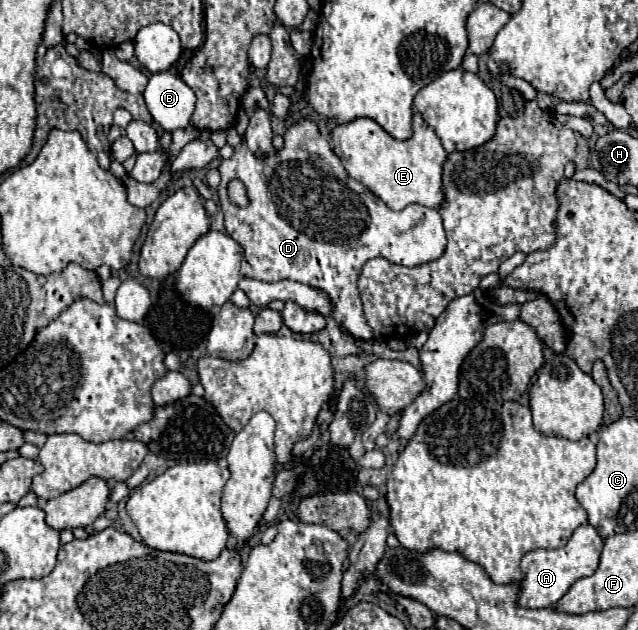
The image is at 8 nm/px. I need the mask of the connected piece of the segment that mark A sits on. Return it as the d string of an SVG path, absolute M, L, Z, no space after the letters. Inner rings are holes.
M582 524L576 528L572 538L566 546L556 550L532 550L522 558L522 572L526 578L520 582L520 598L518 604L524 608L550 608L554 606L576 580L592 576L600 564L600 554L604 548L604 538L598 534L598 530L590 524Z

